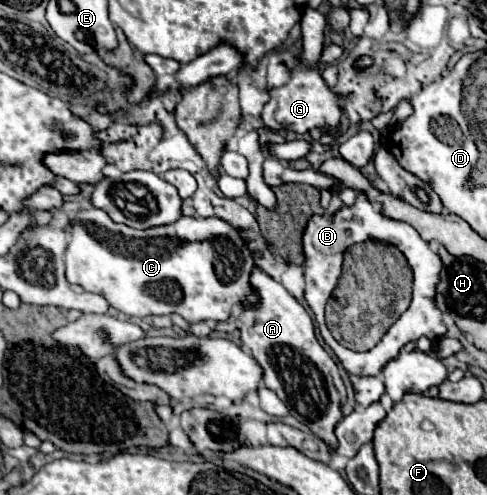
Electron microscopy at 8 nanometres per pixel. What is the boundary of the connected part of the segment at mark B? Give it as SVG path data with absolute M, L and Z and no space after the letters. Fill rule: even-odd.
M358 194L356 204L350 208L342 208L338 210L338 214L334 216L312 216L308 220L306 232L304 232L304 280L306 280L306 290L304 290L304 298L308 302L308 306L312 308L320 334L324 338L324 342L334 350L336 358L340 360L340 364L344 366L344 370L352 376L378 376L382 370L382 364L386 364L386 360L392 360L394 356L398 356L398 352L412 340L418 340L420 336L426 336L430 340L438 340L446 334L446 326L442 324L442 312L438 312L436 304L434 304L434 294L436 294L436 284L438 284L438 272L440 272L440 258L428 248L428 242L424 242L416 230L406 224L406 222L398 222L398 220L390 220L382 214L378 204L372 204L366 200L366 196ZM368 240L380 240L380 242L388 242L392 246L396 246L408 260L412 272L414 272L414 294L412 294L412 302L410 308L388 328L388 332L384 334L384 338L366 352L354 352L344 348L342 344L338 344L334 340L334 336L330 334L330 330L326 328L324 322L324 306L328 302L328 298L332 296L334 288L338 286L338 280L342 276L342 260L344 260L344 252L356 244L356 242L368 242Z

